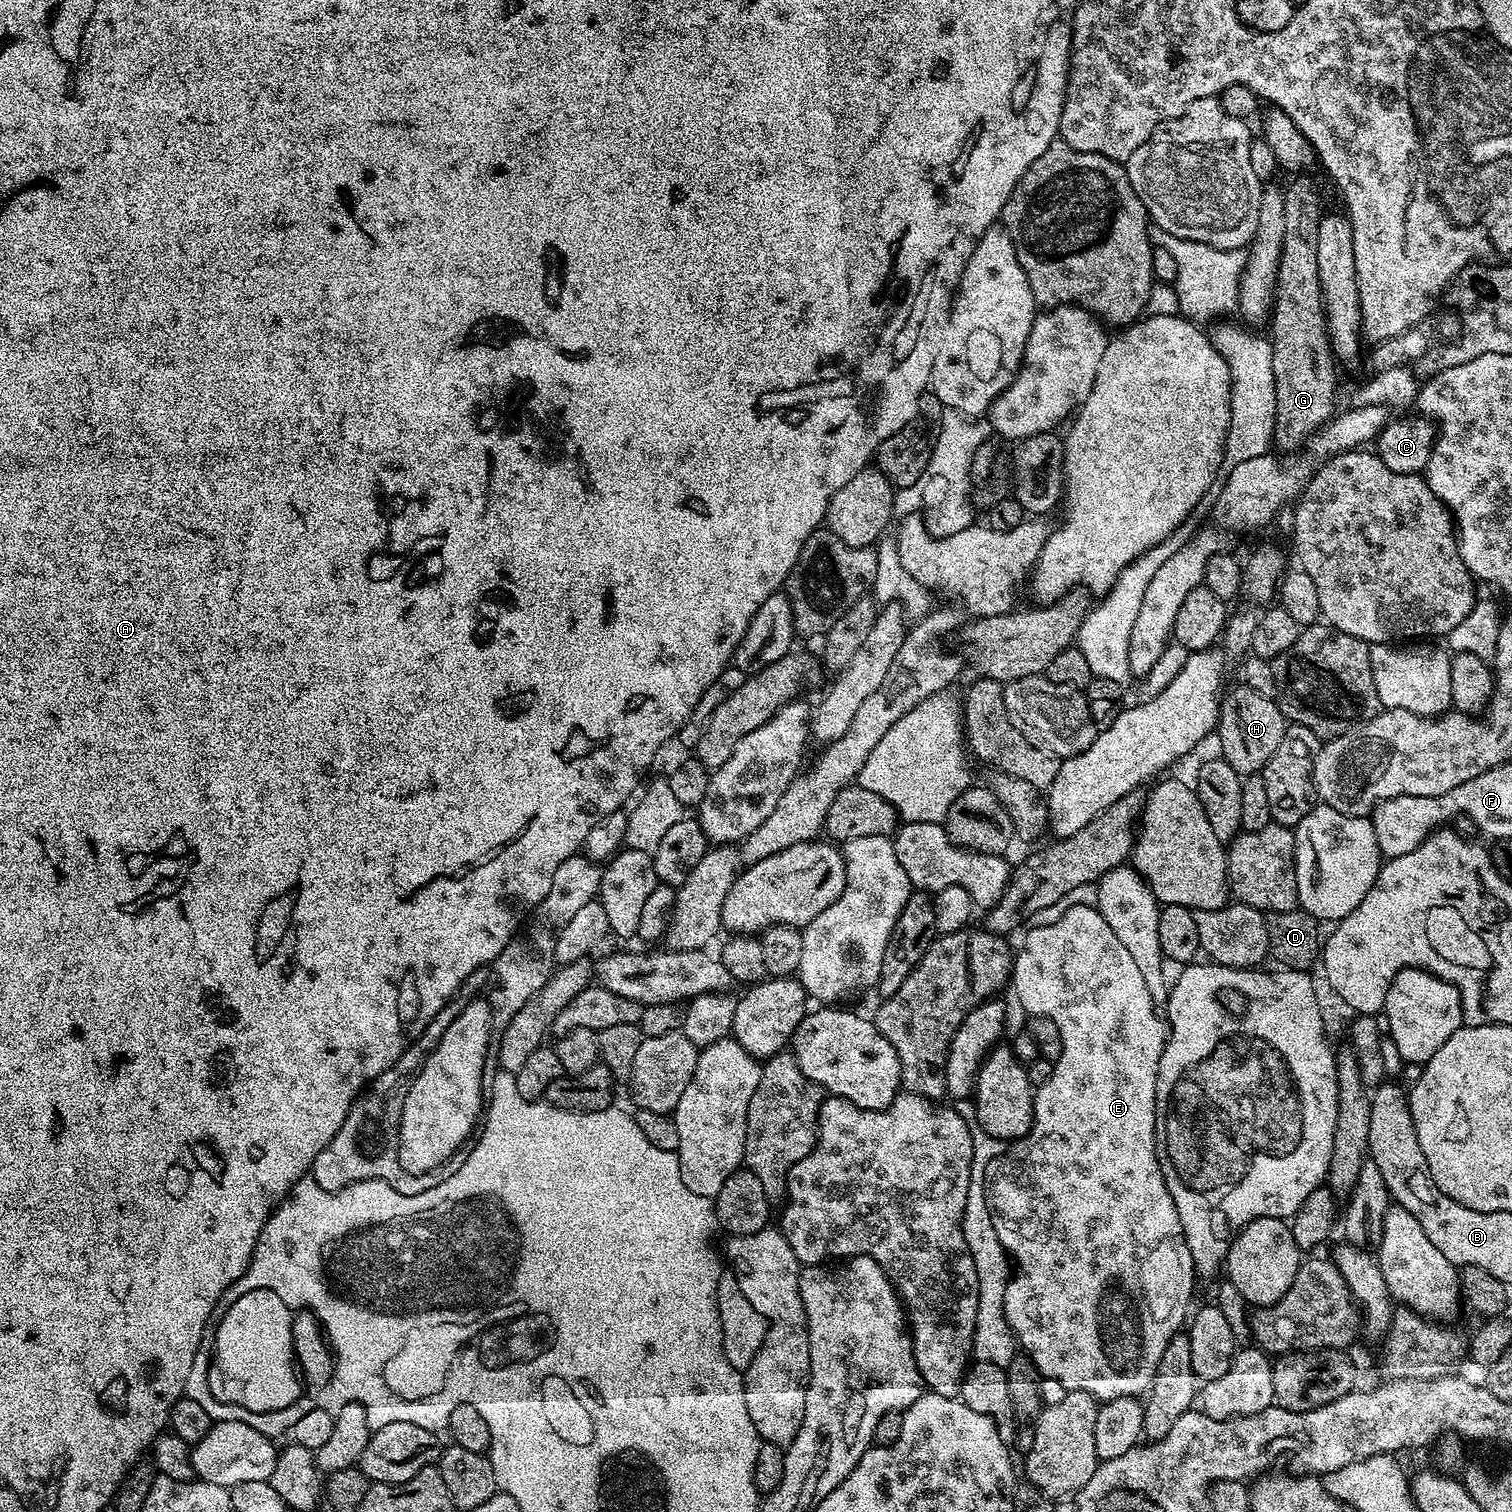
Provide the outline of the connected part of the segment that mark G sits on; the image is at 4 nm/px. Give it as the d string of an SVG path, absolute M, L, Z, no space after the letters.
M1296 174L1291 179L1288 188L1283 189L1286 234L1282 234L1276 299L1272 301L1270 313L1274 382L1277 386L1274 444L1284 454L1301 451L1309 438L1337 411L1338 364L1328 341L1328 318L1324 314L1322 286L1318 282L1318 222L1324 217L1326 208L1320 205L1320 192L1308 174Z

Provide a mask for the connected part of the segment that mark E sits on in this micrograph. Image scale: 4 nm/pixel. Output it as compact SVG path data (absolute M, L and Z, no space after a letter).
M1073 904L1065 907L1056 921L1029 927L1024 934L1024 945L1020 952L1018 948L1012 962L1010 988L1016 991L1016 1000L1028 1011L1029 1017L1045 1016L1058 1026L1062 1034L1062 1054L1054 1061L1050 1078L1035 1089L1032 1128L1023 1140L1013 1140L1005 1147L991 1169L990 1183L986 1188L994 1230L998 1230L998 1240L1014 1261L1004 1299L1006 1322L1016 1335L1016 1343L1023 1355L1032 1359L1041 1377L1045 1381L1057 1380L1064 1392L1085 1392L1097 1402L1123 1396L1140 1398L1152 1389L1170 1338L1177 1336L1189 1319L1188 1307L1192 1304L1192 1291L1198 1281L1196 1263L1178 1218L1178 1206L1174 1206L1174 1198L1170 1198L1170 1190L1166 1190L1166 1178L1162 1178L1156 1153L1156 1079L1166 1039L1166 1024L1161 1013L1160 1016L1156 1013L1159 1012L1158 1005L1153 1002L1150 990L1146 990L1146 978L1142 978L1132 955L1122 942L1118 942L1099 908L1091 904Z

